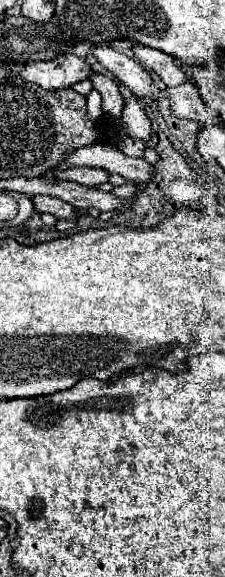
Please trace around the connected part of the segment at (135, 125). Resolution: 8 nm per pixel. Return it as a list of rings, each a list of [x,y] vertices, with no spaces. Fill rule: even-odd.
[[[126,99],[124,111],[122,111],[122,123],[124,129],[128,133],[128,137],[140,139],[140,141],[148,141],[150,139],[150,119],[146,117],[146,113],[142,111],[142,107],[138,105],[136,99]]]

